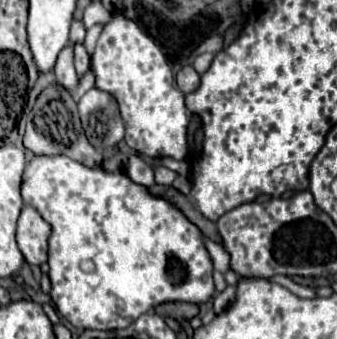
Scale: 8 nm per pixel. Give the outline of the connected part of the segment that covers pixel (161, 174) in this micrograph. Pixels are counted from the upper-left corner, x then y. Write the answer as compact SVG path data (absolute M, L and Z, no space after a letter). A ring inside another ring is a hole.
M160 166L160 168L154 170L154 180L156 180L156 184L170 186L170 184L174 182L174 178L176 178L176 172L172 172L172 170L164 168L164 166Z

